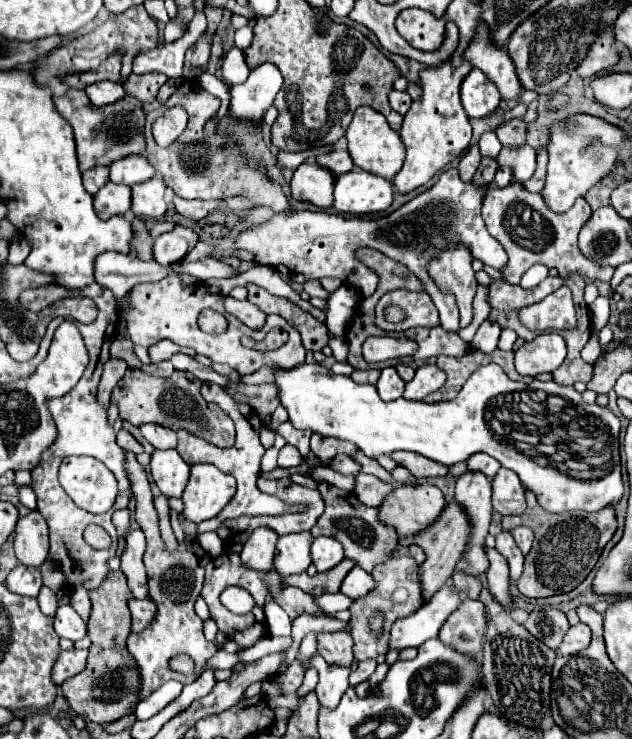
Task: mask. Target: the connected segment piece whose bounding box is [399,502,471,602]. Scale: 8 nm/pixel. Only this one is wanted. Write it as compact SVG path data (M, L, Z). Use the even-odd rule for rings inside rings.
M451 502L451 504L447 504L441 518L433 526L429 526L427 530L423 530L417 536L401 538L399 550L403 546L409 546L409 544L419 544L425 550L425 562L419 568L423 602L427 602L451 578L451 574L455 570L455 564L459 562L459 556L463 556L463 548L467 548L467 532L471 532L471 520L467 520L467 512L463 512L459 508L459 504Z

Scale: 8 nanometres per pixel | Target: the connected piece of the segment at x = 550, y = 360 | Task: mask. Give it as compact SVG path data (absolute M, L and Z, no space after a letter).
M543 332L535 340L525 342L515 352L515 368L523 376L557 370L565 360L565 344L557 332Z

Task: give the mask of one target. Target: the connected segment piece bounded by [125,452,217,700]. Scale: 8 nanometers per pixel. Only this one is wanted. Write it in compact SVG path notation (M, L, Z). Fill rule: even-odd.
M127 452L125 470L127 470L127 476L129 476L131 486L133 486L133 496L137 500L135 520L147 536L147 550L145 550L143 562L145 562L147 576L149 576L149 592L151 592L149 598L155 600L159 606L159 614L153 620L153 624L147 626L139 634L131 634L127 640L127 650L135 658L137 668L139 668L139 676L141 676L139 678L139 700L145 700L161 684L165 684L169 680L177 680L184 686L193 683L193 680L197 680L199 672L203 670L205 662L217 652L217 644L209 642L203 636L203 620L193 610L195 598L199 596L201 586L203 586L205 566L211 562L211 556L193 538L187 538L187 544L181 544L177 554L169 554L163 546L161 536L159 536L159 518L157 518L155 506L153 506L151 488L149 488L145 468L137 464L135 454L131 454L131 452ZM181 652L189 654L195 660L195 672L191 675L175 674L167 666L167 662Z

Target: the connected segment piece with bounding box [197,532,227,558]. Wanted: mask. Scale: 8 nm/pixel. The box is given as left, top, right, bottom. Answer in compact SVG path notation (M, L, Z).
M205 532L205 534L199 534L197 536L199 544L215 558L215 556L221 556L223 552L227 552L227 548L223 548L223 540L219 540L219 536L215 536L215 532Z

